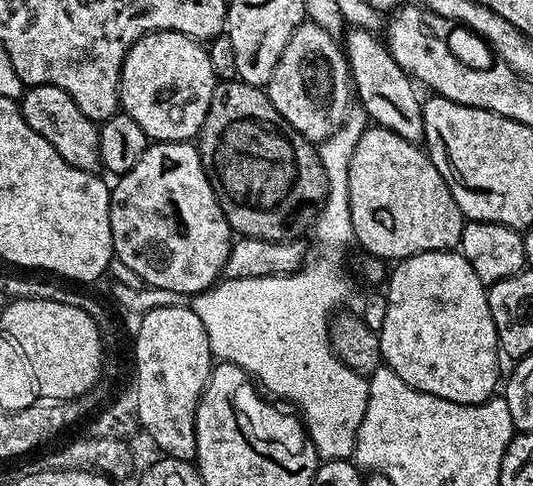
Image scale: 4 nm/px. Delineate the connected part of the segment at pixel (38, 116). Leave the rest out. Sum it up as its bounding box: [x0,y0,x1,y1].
[19,86,101,171]

